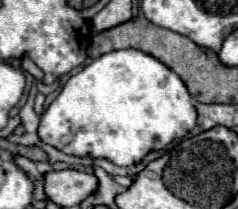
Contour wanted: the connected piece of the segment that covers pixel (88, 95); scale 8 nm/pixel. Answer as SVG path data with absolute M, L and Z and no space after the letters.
M114 50L70 76L62 92L40 118L42 142L74 156L106 158L116 166L134 166L152 150L166 148L172 140L184 138L196 126L196 102L176 72L142 50Z

